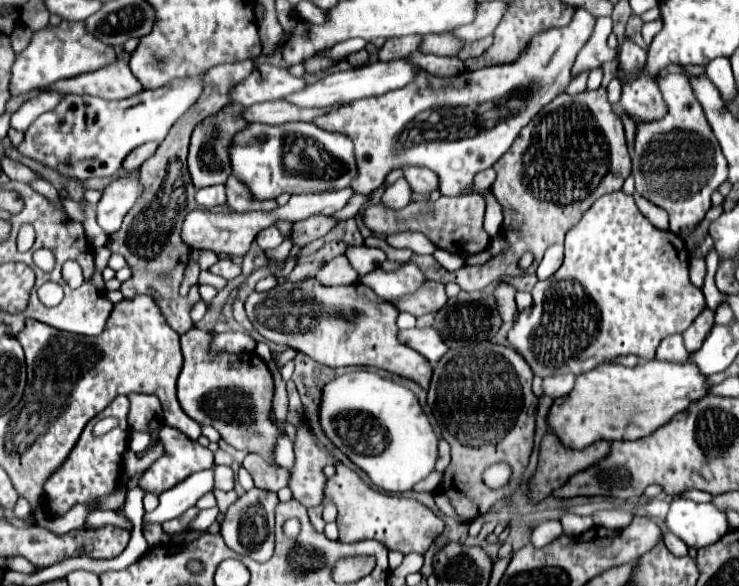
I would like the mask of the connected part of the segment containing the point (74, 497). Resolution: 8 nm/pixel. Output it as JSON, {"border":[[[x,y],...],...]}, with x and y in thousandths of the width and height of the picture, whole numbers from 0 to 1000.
{"border":[[[158,676],[137,706],[134,713],[142,710],[158,710],[164,717],[161,730],[139,741],[139,744],[126,744],[123,730],[115,730],[112,741],[104,751],[104,761],[93,775],[93,785],[83,795],[83,805],[74,805],[61,823],[61,857],[64,857],[64,874],[72,881],[80,881],[83,874],[93,870],[99,860],[120,860],[120,867],[129,867],[131,846],[142,846],[158,833],[161,816],[164,816],[164,788],[166,788],[166,771],[172,768],[172,751],[175,751],[175,724],[172,724],[172,703],[175,703],[175,683],[172,676]]]}

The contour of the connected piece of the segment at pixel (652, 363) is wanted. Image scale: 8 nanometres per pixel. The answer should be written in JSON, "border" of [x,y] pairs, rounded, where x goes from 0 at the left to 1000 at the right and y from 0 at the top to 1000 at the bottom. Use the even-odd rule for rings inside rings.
{"border":[[[932,611],[930,618],[894,618],[894,614],[870,614],[859,628],[840,621],[813,621],[786,642],[770,676],[759,676],[748,686],[740,720],[754,744],[762,744],[770,765],[792,765],[808,751],[865,751],[884,741],[889,730],[900,727],[913,706],[930,700],[938,686],[959,672],[957,642],[949,638],[943,621]]]}

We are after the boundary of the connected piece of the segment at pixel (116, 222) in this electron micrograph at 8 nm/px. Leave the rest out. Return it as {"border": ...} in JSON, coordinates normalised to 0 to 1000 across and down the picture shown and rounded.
{"border":[[[188,294],[153,307],[139,324],[139,338],[134,345],[134,358],[131,358],[134,386],[145,399],[158,396],[158,389],[164,389],[169,365],[180,355],[180,348],[191,334],[191,328],[194,328],[194,314],[191,314]]]}

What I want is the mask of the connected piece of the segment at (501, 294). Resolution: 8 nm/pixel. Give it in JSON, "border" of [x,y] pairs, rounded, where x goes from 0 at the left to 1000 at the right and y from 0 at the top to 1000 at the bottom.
{"border":[[[675,485],[670,491],[670,509],[673,509],[673,519],[678,526],[678,543],[683,549],[694,546],[697,536],[700,536],[700,529],[697,529],[697,495],[686,485]]]}

